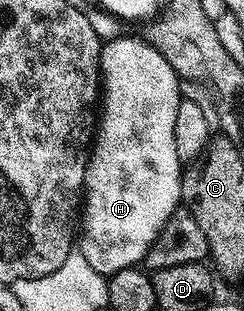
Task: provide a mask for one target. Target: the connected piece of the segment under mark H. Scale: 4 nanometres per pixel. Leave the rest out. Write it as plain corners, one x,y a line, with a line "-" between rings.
122,36
119,40
106,40
102,46
102,63
100,65
100,119
96,124
96,135
92,140
92,151
86,161
86,183
84,185
84,219
80,224
80,249
88,264
100,275
111,277
114,273
141,265
146,259
146,252
152,242
165,228
170,217
179,211
182,199
182,177
184,175
183,161
176,154
176,110
184,99
183,93
178,93
180,81
178,76
168,66
168,62
145,39
137,40
134,36

